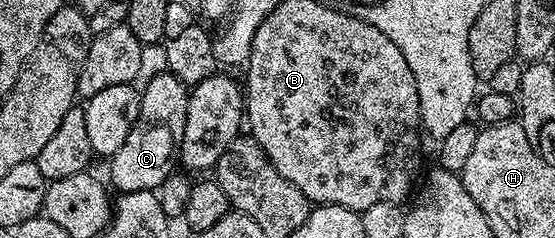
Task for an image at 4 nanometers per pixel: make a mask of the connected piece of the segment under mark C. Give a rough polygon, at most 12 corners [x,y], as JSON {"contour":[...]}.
{"contour":[[143,83],[110,156],[120,194],[159,191],[178,166],[189,87]]}

